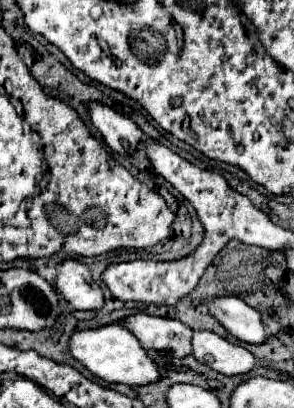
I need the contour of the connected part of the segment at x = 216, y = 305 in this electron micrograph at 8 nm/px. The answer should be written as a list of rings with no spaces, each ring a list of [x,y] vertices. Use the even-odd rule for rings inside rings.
[[[213,298],[213,302],[209,302],[209,316],[221,322],[221,326],[241,342],[261,344],[267,338],[261,314],[241,298]]]

